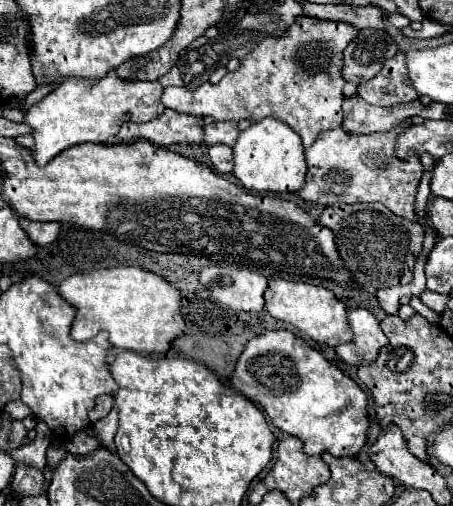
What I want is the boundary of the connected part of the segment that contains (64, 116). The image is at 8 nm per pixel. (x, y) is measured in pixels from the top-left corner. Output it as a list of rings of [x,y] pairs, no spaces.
[[[115,71],[105,75],[95,87],[83,87],[83,83],[61,83],[55,91],[35,103],[23,117],[23,123],[31,127],[35,145],[31,149],[37,165],[47,165],[61,151],[79,143],[105,143],[117,135],[119,127],[127,121],[143,123],[159,117],[165,109],[161,101],[163,87],[157,81],[127,83],[117,77]]]

